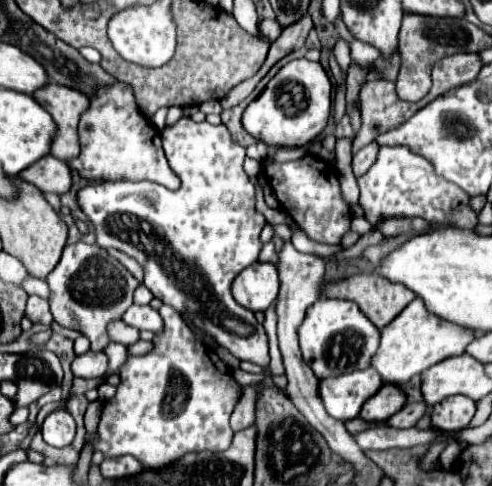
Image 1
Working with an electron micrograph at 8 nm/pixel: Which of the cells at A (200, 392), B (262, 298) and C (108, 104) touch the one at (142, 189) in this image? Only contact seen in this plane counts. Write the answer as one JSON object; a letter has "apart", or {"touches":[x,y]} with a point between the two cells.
{"A":{"touches":[175,309]},"B":{"touches":[233,294]},"C":{"touches":[148,179]}}

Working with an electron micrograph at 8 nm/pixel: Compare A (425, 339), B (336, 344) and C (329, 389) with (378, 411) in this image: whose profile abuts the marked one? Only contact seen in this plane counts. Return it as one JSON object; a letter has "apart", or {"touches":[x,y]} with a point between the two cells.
{"A":{"touches":[392,384]},"B":"apart","C":{"touches":[368,399]}}

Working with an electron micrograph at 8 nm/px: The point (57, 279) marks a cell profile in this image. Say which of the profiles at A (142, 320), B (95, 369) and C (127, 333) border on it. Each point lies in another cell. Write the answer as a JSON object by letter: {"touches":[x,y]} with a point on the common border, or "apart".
{"A":{"touches":[125,310]},"B":{"touches":[96,351]},"C":{"touches":[108,325]}}

